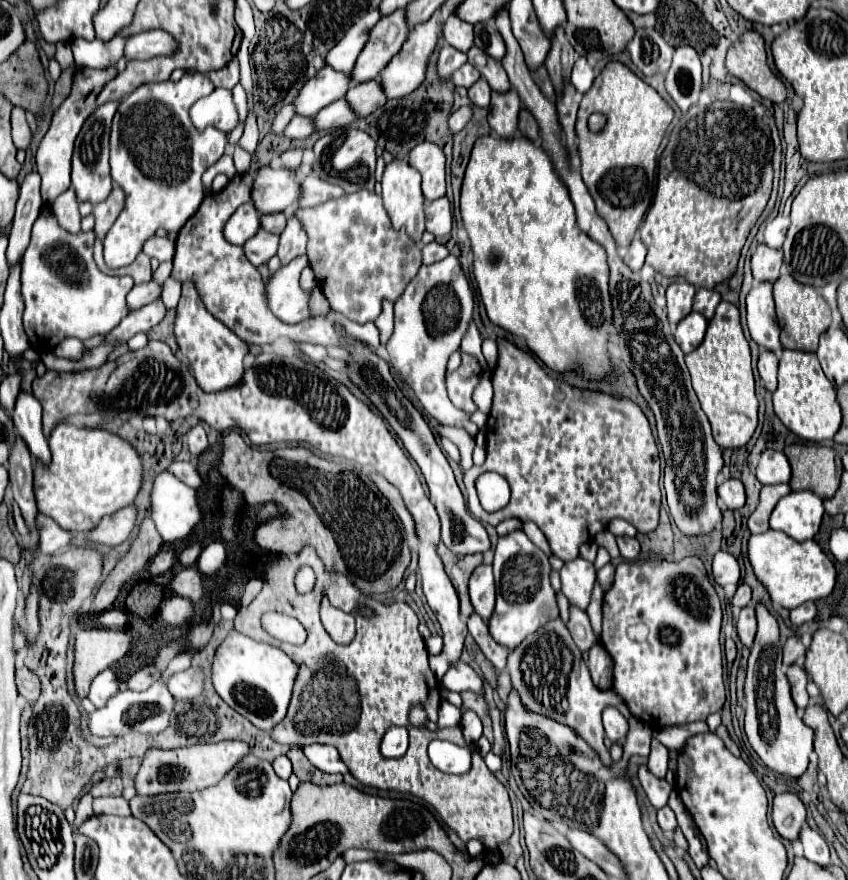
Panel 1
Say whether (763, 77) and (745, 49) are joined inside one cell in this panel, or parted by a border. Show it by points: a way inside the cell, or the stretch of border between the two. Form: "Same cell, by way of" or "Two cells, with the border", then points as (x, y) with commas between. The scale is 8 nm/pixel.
Same cell, by way of (756, 63)

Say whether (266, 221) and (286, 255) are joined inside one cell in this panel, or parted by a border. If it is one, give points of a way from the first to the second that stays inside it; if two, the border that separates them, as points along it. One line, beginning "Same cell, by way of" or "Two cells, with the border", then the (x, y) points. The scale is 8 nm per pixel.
Two cells, with the border (280, 235), (281, 232), (283, 232), (283, 230), (287, 227), (287, 214)

